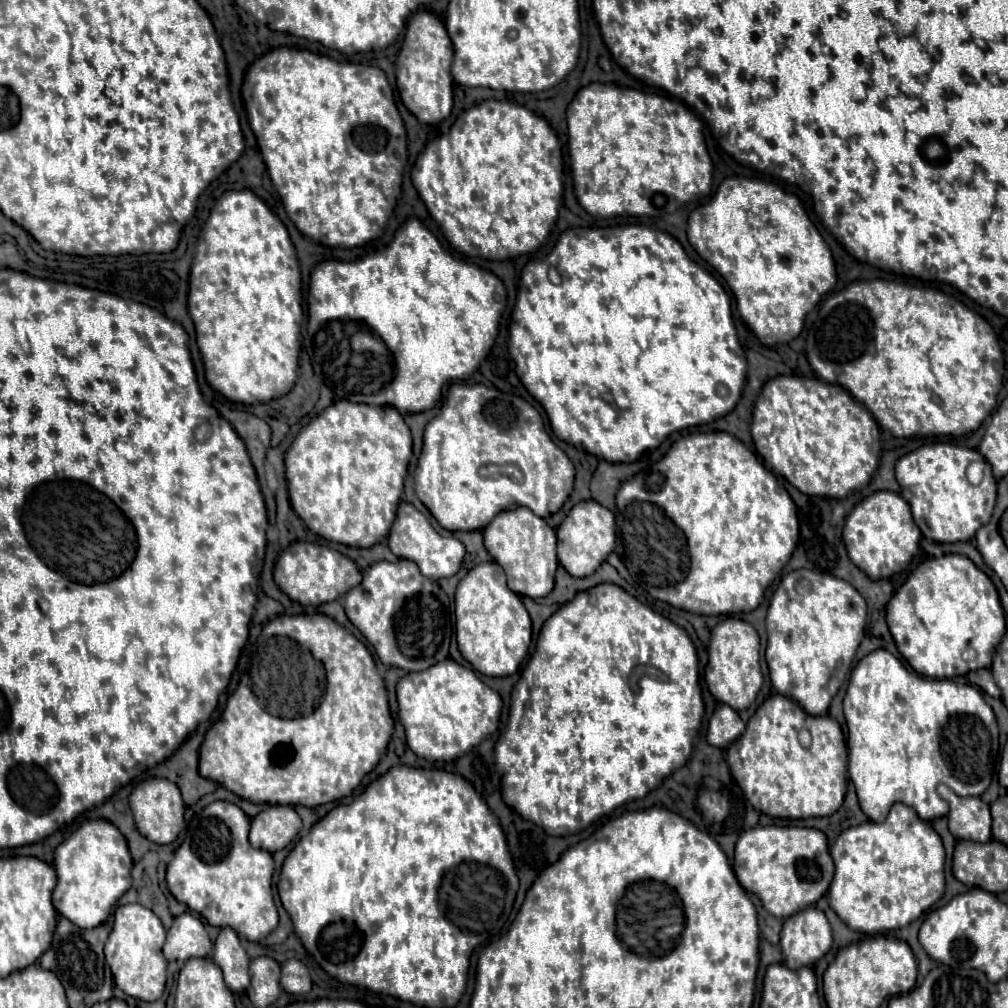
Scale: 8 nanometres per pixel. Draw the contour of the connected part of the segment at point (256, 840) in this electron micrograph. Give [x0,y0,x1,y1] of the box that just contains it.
[249,805,301,853]

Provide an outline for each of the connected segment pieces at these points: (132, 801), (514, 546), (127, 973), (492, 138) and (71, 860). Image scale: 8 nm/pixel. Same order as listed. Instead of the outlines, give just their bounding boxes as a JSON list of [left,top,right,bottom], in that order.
[[129,779,185,843],[485,507,557,597],[105,903,167,1001],[411,99,563,261],[53,819,131,927]]

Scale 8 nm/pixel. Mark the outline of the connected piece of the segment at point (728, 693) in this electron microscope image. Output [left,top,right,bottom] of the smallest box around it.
[705,617,763,711]

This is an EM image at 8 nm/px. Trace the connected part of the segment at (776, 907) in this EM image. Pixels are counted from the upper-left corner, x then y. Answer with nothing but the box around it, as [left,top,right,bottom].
[735,827,833,917]

